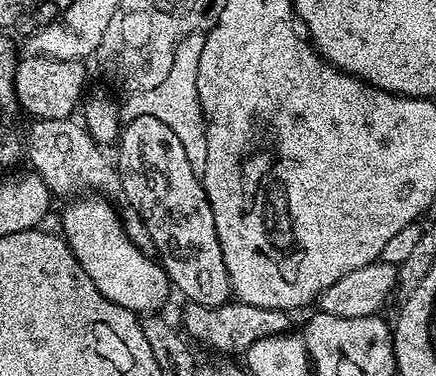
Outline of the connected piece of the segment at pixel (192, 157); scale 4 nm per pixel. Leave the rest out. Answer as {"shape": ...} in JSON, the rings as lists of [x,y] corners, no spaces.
{"shape":[[[202,32],[183,37],[175,49],[173,67],[165,83],[161,83],[161,87],[153,87],[153,91],[132,93],[126,98],[128,114],[131,117],[153,115],[173,129],[174,134],[184,144],[185,154],[192,164],[193,175],[200,179],[205,175],[205,151],[207,150],[207,124],[203,118],[201,99],[197,95],[197,73],[203,47],[205,47],[205,36]]]}

